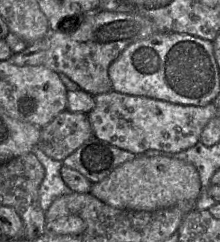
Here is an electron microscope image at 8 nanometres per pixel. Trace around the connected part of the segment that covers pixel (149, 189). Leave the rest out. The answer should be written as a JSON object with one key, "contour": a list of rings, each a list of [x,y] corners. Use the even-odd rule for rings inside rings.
{"contour":[[[137,156],[117,167],[102,181],[92,184],[90,193],[115,208],[153,211],[172,207],[180,202],[195,205],[200,186],[197,169],[187,162],[166,157]]]}

